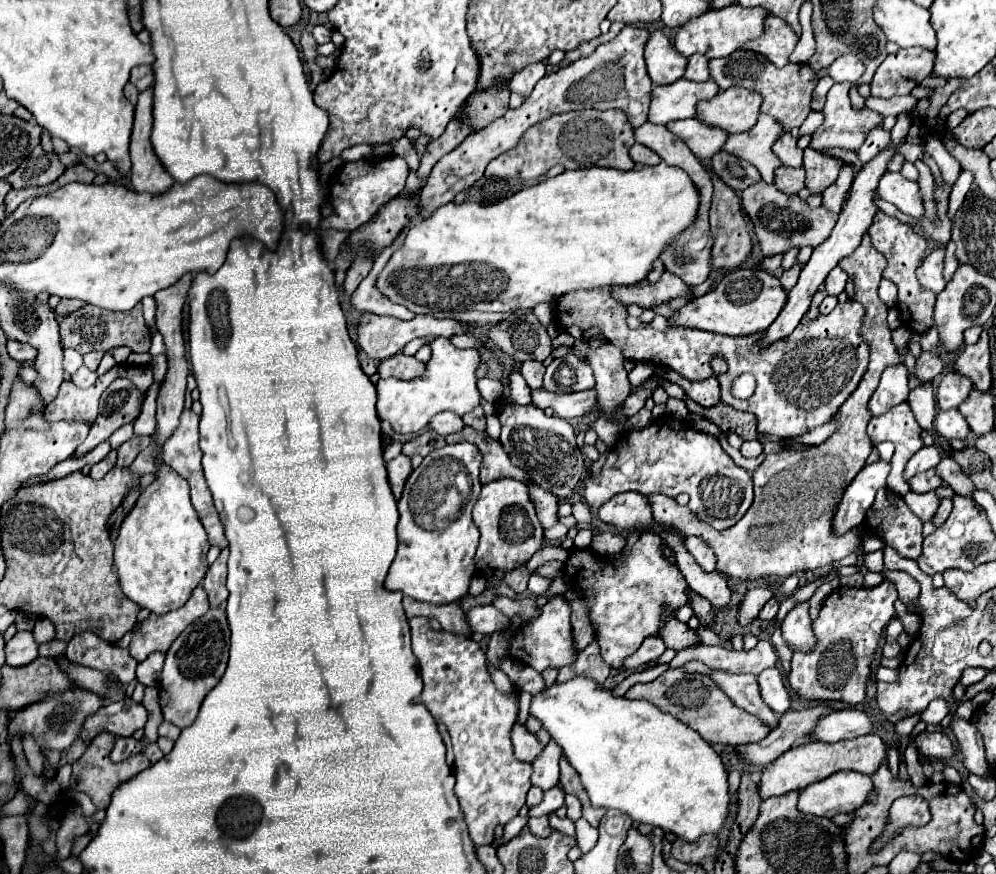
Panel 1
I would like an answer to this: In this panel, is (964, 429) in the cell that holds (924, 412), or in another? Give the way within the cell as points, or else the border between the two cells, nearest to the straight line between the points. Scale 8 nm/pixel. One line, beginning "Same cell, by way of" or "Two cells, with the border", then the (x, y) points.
Two cells, with the border (938, 408), (935, 413), (934, 426), (941, 437), (951, 441)

